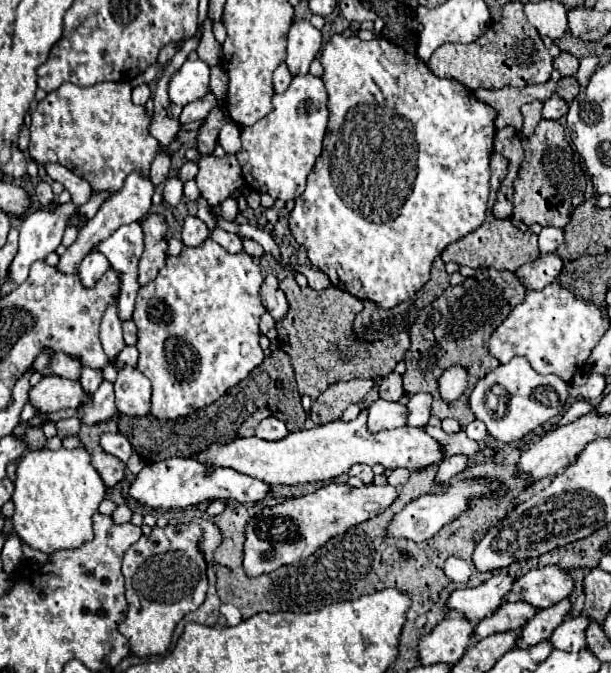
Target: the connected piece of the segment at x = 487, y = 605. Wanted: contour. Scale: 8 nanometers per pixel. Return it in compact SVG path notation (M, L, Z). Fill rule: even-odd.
M496 574L476 588L454 590L448 598L448 606L450 610L462 612L472 624L480 622L482 618L492 616L504 604L504 594L512 590L512 582L514 578L510 574Z

